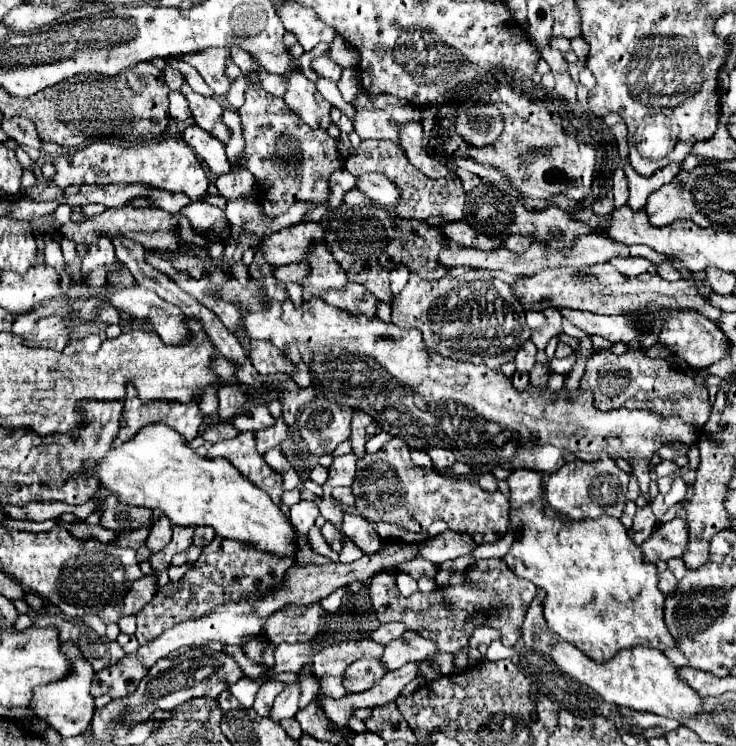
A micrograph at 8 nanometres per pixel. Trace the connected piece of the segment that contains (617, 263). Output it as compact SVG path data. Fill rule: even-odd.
M614 258L614 260L610 260L610 264L620 274L626 274L626 276L638 276L652 266L646 258Z

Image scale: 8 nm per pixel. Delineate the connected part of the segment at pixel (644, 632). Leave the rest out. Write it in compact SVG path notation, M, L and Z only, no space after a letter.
M528 468L512 470L508 476L508 488L510 488L510 522L514 534L518 534L520 524L520 536L514 538L514 544L510 552L504 556L508 568L524 580L530 580L536 588L540 588L546 596L542 602L544 618L548 622L548 628L558 634L562 640L574 644L580 648L586 656L590 656L594 662L610 660L618 648L632 648L632 646L648 646L648 648L676 648L674 638L670 636L666 622L664 622L664 594L656 588L658 574L654 564L646 564L642 550L632 542L628 536L628 530L620 524L618 518L600 516L596 520L568 520L562 522L558 518L546 516L546 500L542 490L544 474Z

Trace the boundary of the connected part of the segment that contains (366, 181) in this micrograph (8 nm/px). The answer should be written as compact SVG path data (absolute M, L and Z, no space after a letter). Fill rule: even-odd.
M360 174L356 188L380 208L392 208L394 200L398 200L398 190L394 190L394 184L386 182L384 176L378 174Z

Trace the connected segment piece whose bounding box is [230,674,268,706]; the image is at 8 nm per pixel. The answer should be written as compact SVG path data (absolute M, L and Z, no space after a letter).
M266 674L260 682L252 682L248 676L244 676L238 684L232 684L232 686L230 686L230 692L238 698L238 702L240 702L242 706L252 706L256 692L260 690L260 686L262 686L266 680L268 680L268 674Z

